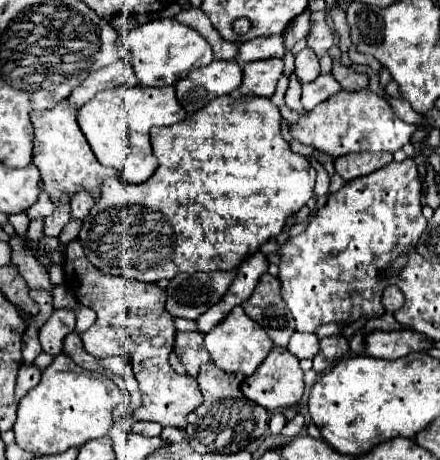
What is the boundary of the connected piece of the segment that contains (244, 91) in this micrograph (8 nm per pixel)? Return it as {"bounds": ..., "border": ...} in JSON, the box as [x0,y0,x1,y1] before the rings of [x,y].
{"bounds":[230,59,284,99],"border":[[[264,59],[264,61],[246,63],[242,67],[242,71],[244,71],[242,85],[236,91],[232,91],[230,95],[234,99],[250,97],[250,95],[272,97],[278,77],[282,75],[282,67],[284,67],[282,59]]]}

